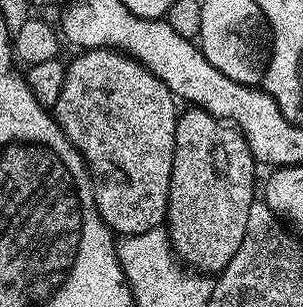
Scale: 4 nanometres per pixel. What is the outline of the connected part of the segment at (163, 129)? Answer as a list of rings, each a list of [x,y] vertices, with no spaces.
[[[91,48],[68,61],[63,90],[51,115],[65,137],[77,147],[77,153],[84,158],[85,167],[89,169],[89,181],[93,184],[95,206],[110,230],[121,236],[130,236],[143,234],[166,223],[179,104],[173,91],[162,80],[155,78],[151,70],[124,52],[112,48]]]

